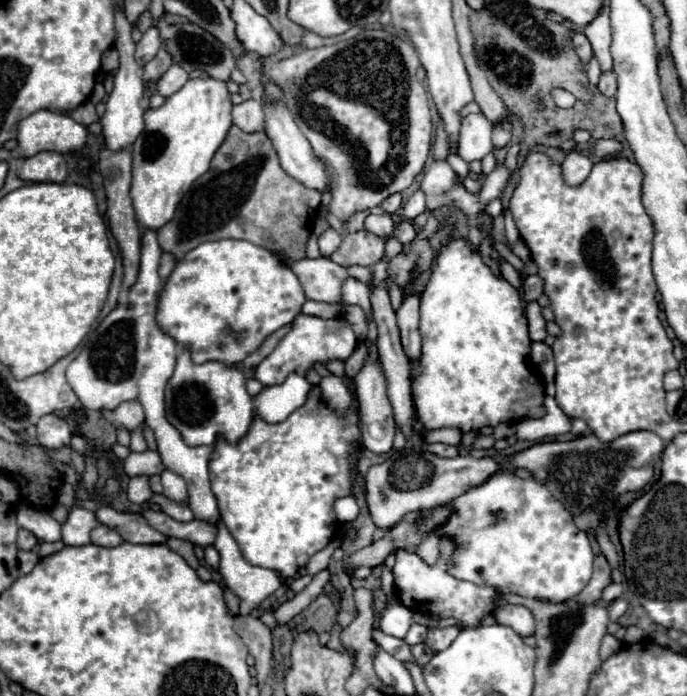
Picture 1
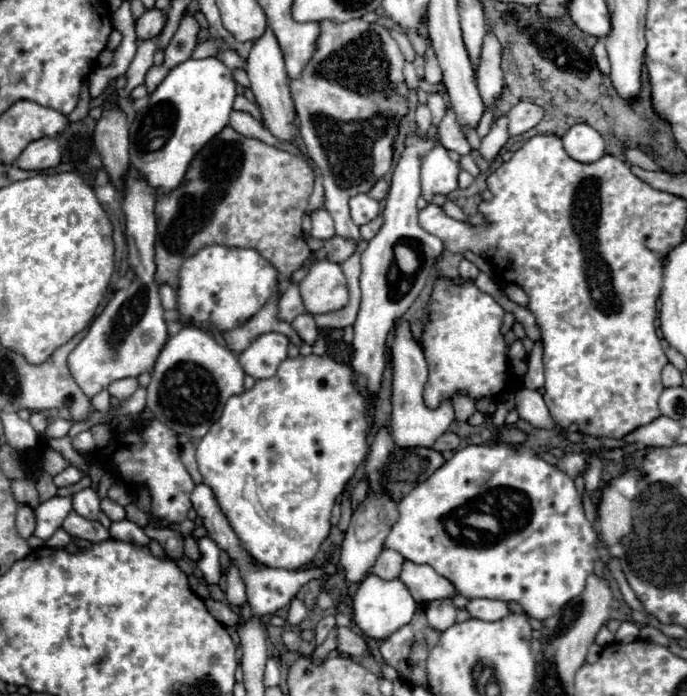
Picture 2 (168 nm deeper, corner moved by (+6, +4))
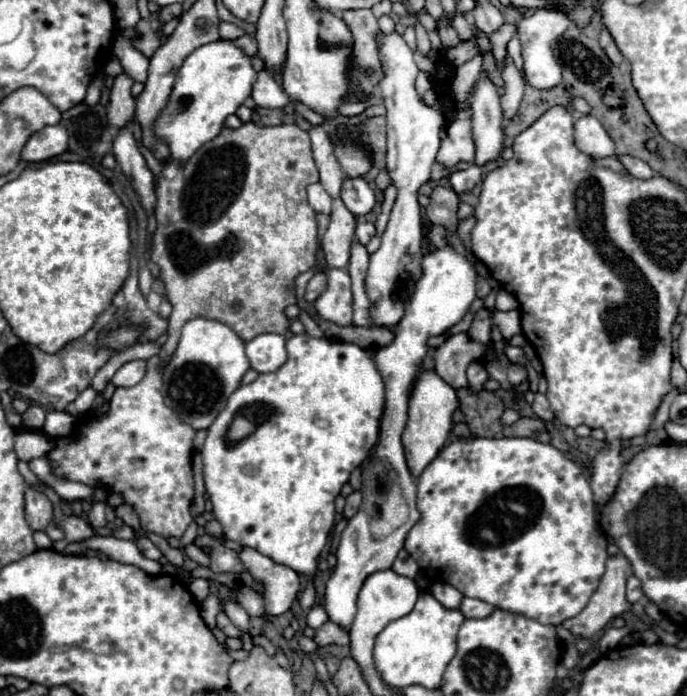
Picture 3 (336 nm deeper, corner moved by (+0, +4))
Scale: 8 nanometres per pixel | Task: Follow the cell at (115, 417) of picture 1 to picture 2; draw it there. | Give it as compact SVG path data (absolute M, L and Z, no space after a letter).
M119 379L117 383L109 385L109 393L113 397L117 397L119 401L125 401L125 399L129 399L135 393L137 387L139 387L137 379Z

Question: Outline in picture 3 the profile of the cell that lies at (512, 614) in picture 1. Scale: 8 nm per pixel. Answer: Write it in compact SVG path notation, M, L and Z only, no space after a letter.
M465 597L463 603L461 603L461 607L459 607L459 611L463 611L463 615L467 619L485 619L485 617L489 617L495 611L495 607L489 605L489 603L485 603L485 601L481 601L481 599L469 599L469 597Z

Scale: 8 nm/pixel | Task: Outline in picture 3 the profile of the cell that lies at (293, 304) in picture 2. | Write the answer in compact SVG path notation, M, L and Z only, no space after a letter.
M317 273L309 283L307 283L307 289L305 289L305 299L307 301L315 301L325 289L325 273Z

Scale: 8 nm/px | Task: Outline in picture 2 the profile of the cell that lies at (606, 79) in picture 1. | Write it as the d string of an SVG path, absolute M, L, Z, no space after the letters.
M597 41L595 45L593 45L593 53L595 53L595 59L597 59L597 65L599 65L599 69L601 69L601 73L603 75L609 75L609 57L607 57L607 51L605 51L605 45L603 45L603 41Z

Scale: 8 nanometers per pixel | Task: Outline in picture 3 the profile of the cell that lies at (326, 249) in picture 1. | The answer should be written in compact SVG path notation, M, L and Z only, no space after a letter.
M315 183L307 189L307 195L309 195L309 205L315 209L315 213L325 213L325 215L331 215L331 199L329 195L323 191L321 183Z

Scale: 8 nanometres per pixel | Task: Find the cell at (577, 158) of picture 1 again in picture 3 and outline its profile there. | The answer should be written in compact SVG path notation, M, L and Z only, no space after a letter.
M585 115L575 121L575 145L579 147L579 151L593 159L615 155L615 143L611 141L603 125L591 115Z

